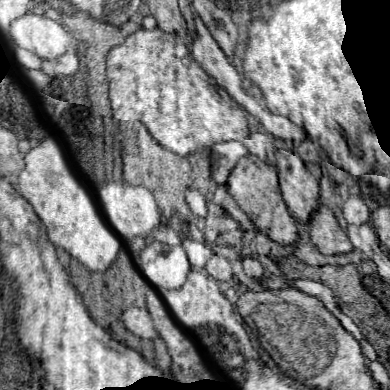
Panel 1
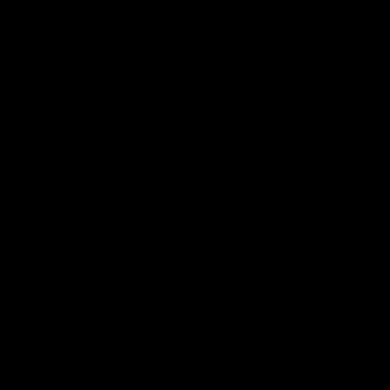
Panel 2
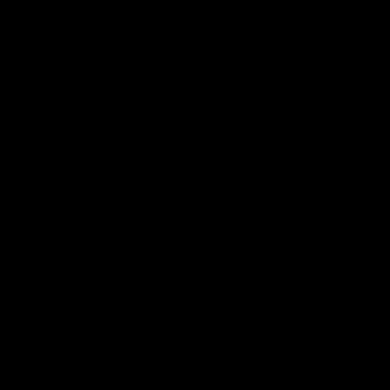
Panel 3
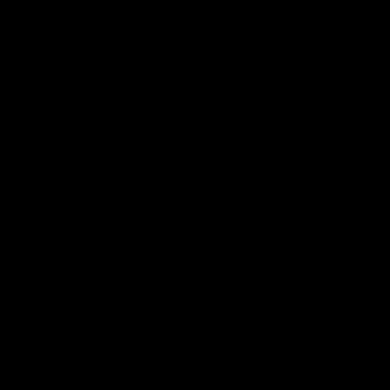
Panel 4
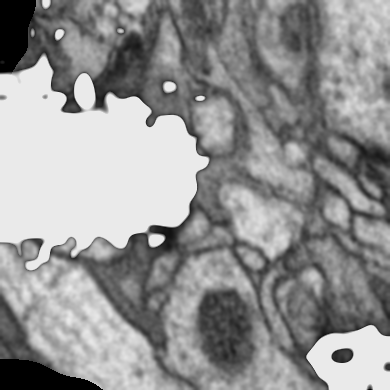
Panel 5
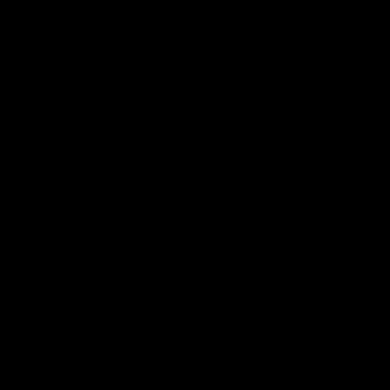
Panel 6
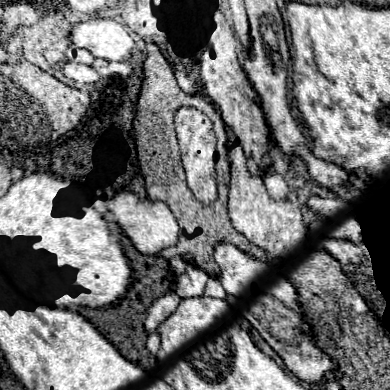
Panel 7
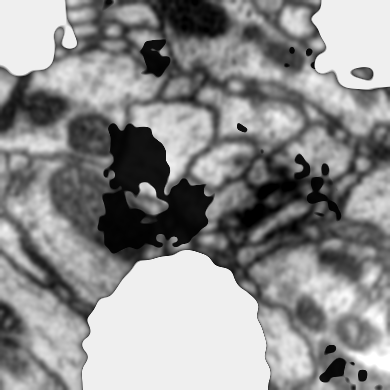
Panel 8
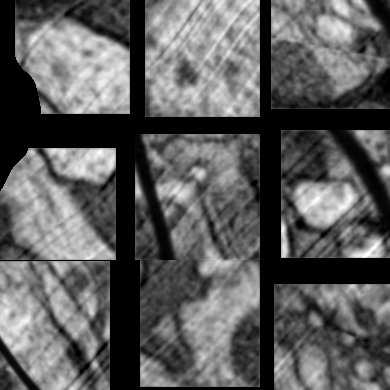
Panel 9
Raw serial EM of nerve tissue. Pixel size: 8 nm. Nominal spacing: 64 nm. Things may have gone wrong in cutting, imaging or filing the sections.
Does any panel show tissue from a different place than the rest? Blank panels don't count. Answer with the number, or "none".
8

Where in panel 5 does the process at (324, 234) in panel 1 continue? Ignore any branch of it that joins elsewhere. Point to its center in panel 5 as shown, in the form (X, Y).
(376, 232)

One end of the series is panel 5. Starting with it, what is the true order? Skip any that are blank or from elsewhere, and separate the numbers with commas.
5, 7, 9, 1

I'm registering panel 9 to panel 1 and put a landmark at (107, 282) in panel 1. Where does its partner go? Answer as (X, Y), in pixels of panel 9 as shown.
(106, 194)

